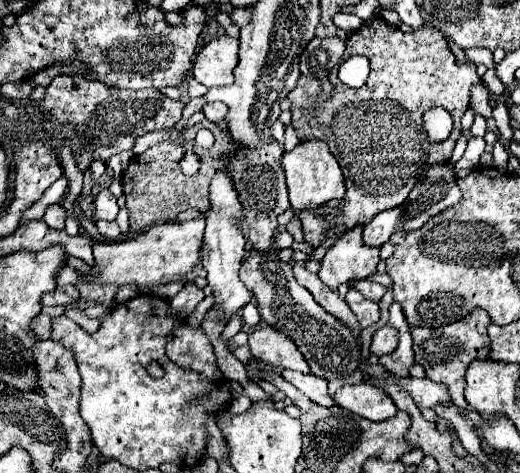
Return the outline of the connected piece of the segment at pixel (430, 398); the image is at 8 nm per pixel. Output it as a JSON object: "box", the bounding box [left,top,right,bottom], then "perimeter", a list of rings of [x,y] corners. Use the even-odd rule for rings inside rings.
{"box":[391,375,451,409],"perimeter":[[[391,375],[391,381],[399,383],[403,389],[407,389],[411,393],[411,397],[415,399],[417,407],[433,409],[435,405],[451,403],[451,397],[447,393],[447,387],[445,385],[437,385],[437,383],[429,381],[429,379],[417,379],[417,377],[397,379],[395,375]]]}

